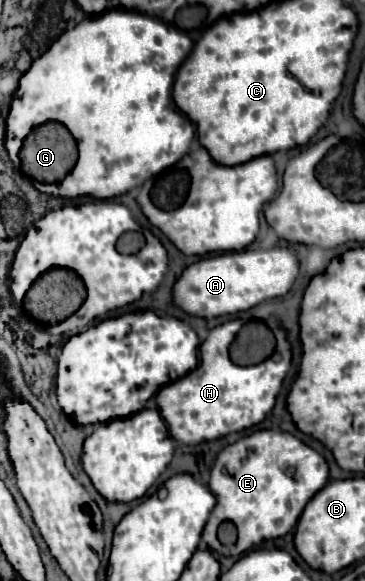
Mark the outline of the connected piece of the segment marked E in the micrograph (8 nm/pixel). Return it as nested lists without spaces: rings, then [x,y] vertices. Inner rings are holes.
[[[262,429],[262,431],[254,431],[248,437],[242,437],[240,441],[222,449],[218,453],[218,457],[214,459],[212,469],[210,469],[208,487],[210,487],[212,495],[216,497],[216,507],[212,509],[210,519],[208,519],[204,533],[202,533],[204,545],[212,553],[220,553],[224,556],[240,556],[254,545],[260,545],[264,541],[286,535],[296,525],[306,503],[326,485],[326,479],[328,479],[328,465],[326,465],[324,457],[320,453],[316,453],[314,449],[310,449],[308,445],[304,445],[300,439],[292,437],[290,433]],[[224,521],[232,521],[238,529],[238,541],[234,544],[233,549],[232,547],[230,549],[222,547],[218,537],[216,537],[216,531]]]

